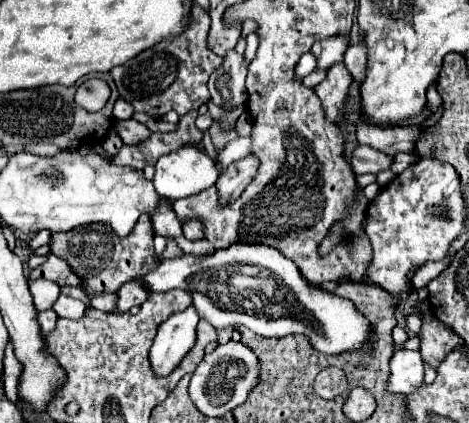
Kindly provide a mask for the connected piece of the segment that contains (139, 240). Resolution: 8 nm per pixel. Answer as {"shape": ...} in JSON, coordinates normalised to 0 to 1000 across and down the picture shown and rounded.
{"shape":[[[301,513],[267,565],[254,565],[232,532],[168,532],[168,541],[151,541],[143,551],[113,551],[104,584],[113,603],[139,612],[156,641],[177,655],[177,683],[190,697],[211,697],[220,688],[245,693],[267,664],[318,645],[339,626],[326,598],[326,532],[318,513]]]}

